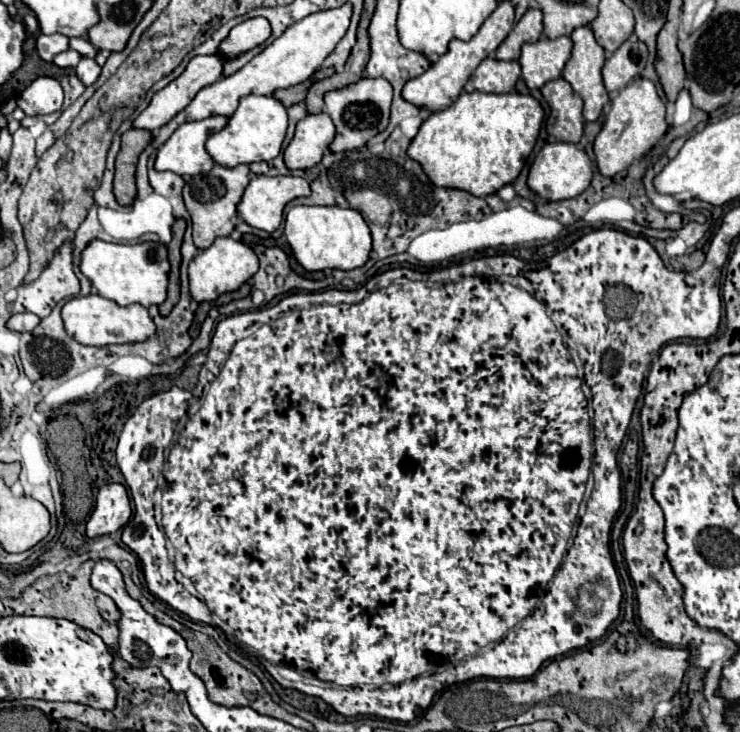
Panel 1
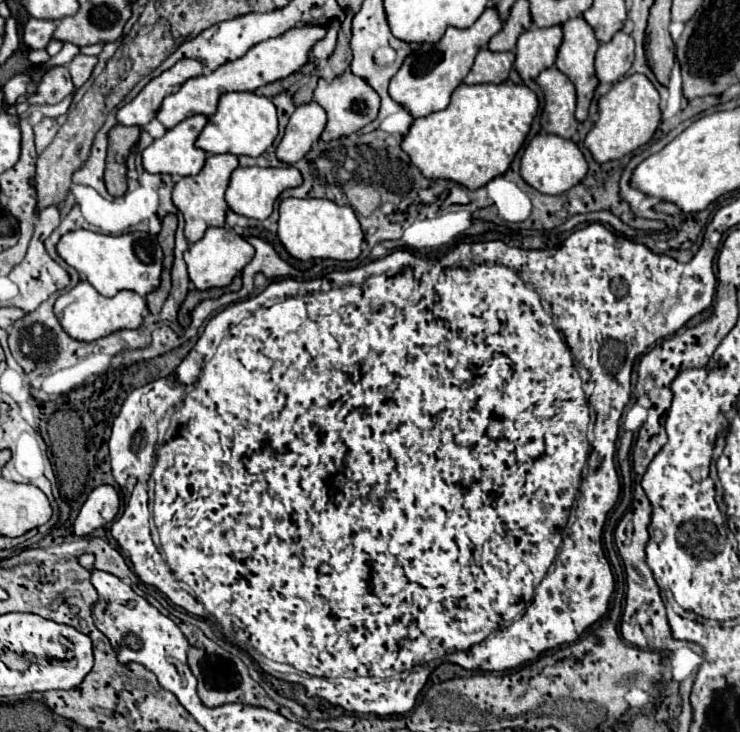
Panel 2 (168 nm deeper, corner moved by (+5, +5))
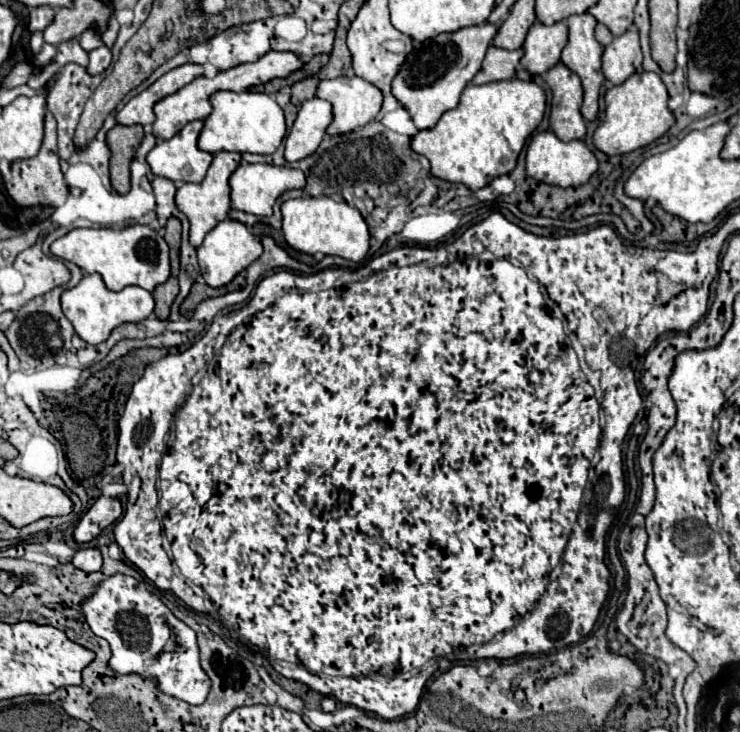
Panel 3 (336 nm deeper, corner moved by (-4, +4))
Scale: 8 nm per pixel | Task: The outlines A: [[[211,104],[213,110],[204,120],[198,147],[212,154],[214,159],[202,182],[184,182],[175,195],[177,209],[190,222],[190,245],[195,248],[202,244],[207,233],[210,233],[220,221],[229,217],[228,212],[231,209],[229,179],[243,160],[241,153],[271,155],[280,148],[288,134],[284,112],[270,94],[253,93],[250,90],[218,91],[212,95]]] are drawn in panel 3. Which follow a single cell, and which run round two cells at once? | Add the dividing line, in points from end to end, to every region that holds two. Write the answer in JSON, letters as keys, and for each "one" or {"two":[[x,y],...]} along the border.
{"A":{"two":[[240,153],[237,151],[221,150],[212,155]]}}

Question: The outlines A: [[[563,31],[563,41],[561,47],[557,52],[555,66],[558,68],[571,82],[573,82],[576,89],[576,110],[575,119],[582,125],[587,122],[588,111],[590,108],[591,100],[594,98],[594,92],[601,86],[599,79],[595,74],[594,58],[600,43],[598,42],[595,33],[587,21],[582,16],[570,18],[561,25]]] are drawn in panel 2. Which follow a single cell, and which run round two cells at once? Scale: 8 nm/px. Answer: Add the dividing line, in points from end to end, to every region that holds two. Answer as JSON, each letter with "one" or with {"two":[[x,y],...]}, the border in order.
{"A":"one"}

